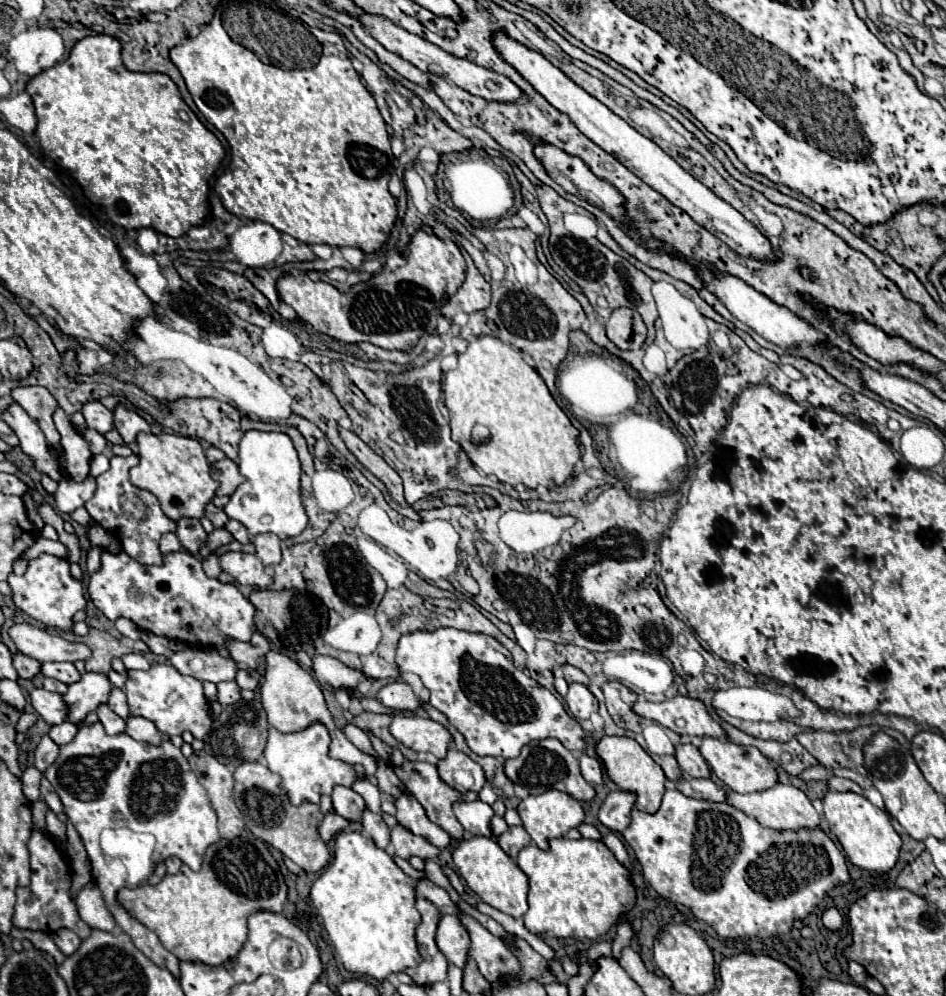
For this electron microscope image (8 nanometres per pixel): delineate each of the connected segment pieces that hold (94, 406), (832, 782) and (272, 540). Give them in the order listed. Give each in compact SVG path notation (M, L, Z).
M89 401L83 405L81 409L87 427L99 431L99 433L107 433L113 429L113 413L101 403L101 401Z
M831 777L831 779L829 779L829 787L835 789L835 791L853 791L853 793L857 793L857 795L863 795L863 793L865 793L861 785L857 785L857 783L851 781L851 779L843 779L843 777Z
M261 533L255 539L257 557L263 561L263 565L273 567L281 561L281 539L273 533Z

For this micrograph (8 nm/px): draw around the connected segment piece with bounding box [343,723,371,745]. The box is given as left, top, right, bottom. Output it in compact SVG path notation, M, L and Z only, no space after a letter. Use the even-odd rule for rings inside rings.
M347 723L347 725L343 727L343 733L345 733L345 737L347 737L351 743L367 743L367 745L371 745L371 743L369 743L369 737L365 735L365 731L359 729L359 727L353 725L353 723Z

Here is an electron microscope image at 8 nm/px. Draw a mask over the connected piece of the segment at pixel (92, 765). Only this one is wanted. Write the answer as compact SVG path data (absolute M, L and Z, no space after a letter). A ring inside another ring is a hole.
M101 723L79 727L75 739L59 749L57 761L43 775L55 787L65 805L65 813L85 843L93 879L101 889L109 911L139 951L153 963L165 963L165 967L179 977L179 959L161 945L153 931L133 919L127 909L121 909L117 893L121 887L127 887L125 870L132 872L133 868L125 867L117 857L109 857L109 853L101 849L101 833L105 833L105 829L121 827L133 833L151 834L156 840L154 864L165 861L165 857L175 856L197 871L201 869L205 849L219 841L217 815L203 785L197 781L181 749L171 741L149 745L131 739L127 733L107 735ZM183 849L187 853L183 853Z

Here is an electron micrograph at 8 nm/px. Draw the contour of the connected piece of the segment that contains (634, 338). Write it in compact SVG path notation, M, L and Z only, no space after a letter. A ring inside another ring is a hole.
M619 307L607 321L607 337L621 349L639 349L645 343L647 327L635 309Z

